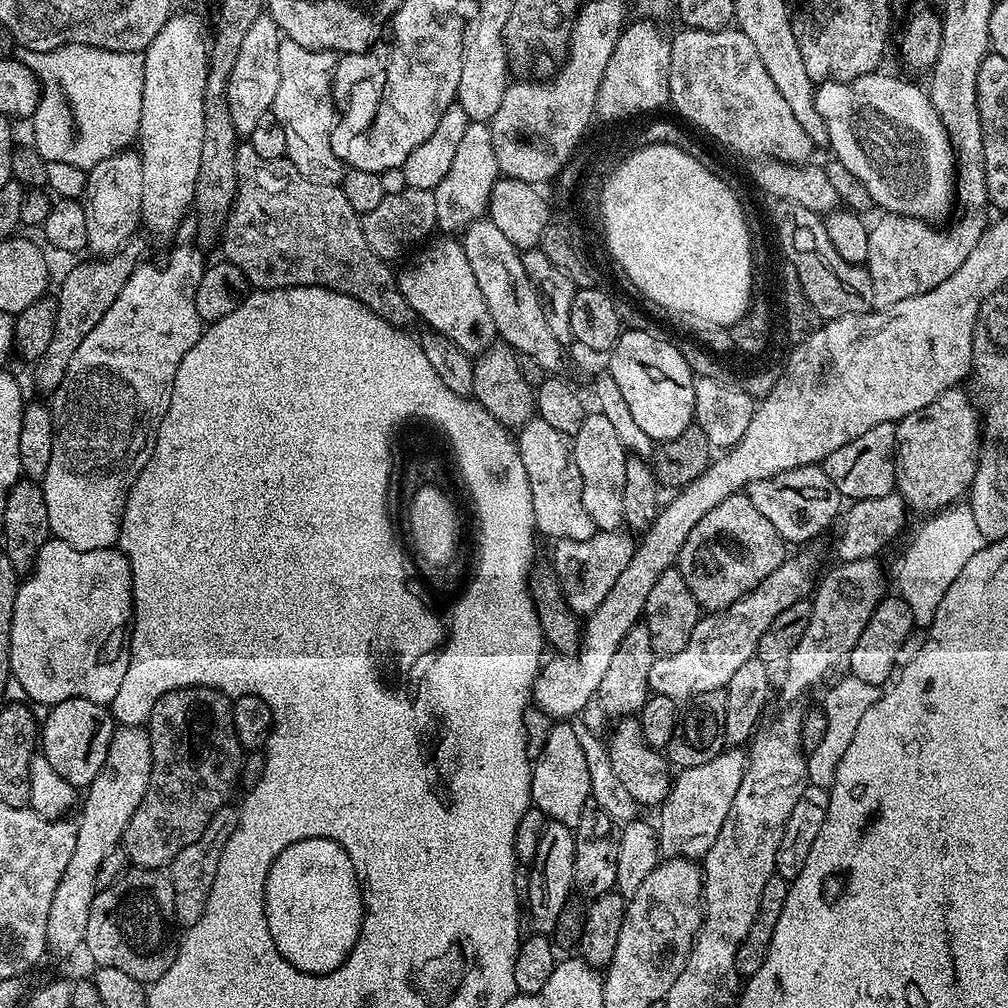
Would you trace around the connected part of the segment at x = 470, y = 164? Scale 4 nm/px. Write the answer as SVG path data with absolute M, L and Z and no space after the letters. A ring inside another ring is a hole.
M470 122L466 126L458 150L454 154L454 163L446 178L438 182L434 198L436 222L439 231L444 234L456 234L481 219L487 213L490 202L490 190L501 175L498 158L494 158L492 130L487 123ZM457 231L457 232L456 232ZM456 232L456 233L454 233Z

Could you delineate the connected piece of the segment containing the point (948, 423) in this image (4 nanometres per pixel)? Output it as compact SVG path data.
M963 387L947 388L930 406L906 414L896 424L896 488L913 513L935 514L957 503L971 488L976 473L978 437L982 431L978 408Z

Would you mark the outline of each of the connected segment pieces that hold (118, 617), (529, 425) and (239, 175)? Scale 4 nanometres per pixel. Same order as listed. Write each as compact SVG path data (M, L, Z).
M50 538L42 546L42 550L38 550L36 563L32 565L25 576L28 577L25 580L23 577L22 583L16 590L14 622L10 626L11 679L15 683L16 680L20 683L21 690L29 696L27 699L33 705L51 706L58 702L66 702L66 698L86 698L90 702L98 702L105 706L111 705L114 694L118 694L118 686L122 686L122 677L125 676L128 665L128 641L132 627L132 571L130 570L130 562L116 546L99 548L98 550L78 550L66 542Z
M533 418L518 430L515 443L533 494L535 531L541 537L552 536L553 541L585 540L593 536L598 529L590 514L586 514L586 506L582 506L582 474L578 474L572 458L570 437L562 434L562 430L554 430L545 420Z
M247 142L237 143L236 146L236 197L224 221L223 240L223 259L238 266L253 289L278 290L298 286L329 288L352 296L394 328L407 329L407 324L414 320L411 306L400 293L397 273L394 270L392 272L393 265L370 250L370 242L366 242L362 227L362 216L350 206L342 188L302 178L302 174L298 174L287 158L258 158L254 146Z

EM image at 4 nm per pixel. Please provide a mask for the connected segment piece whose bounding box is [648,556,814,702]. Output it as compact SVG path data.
M804 556L798 557L797 560L784 559L778 570L774 570L774 574L767 576L752 592L738 598L738 602L734 602L728 608L721 608L719 612L701 615L700 621L694 626L694 634L690 634L690 642L686 642L682 650L672 656L657 655L650 666L649 689L655 695L669 696L674 701L684 702L703 692L727 688L736 671L756 656L758 642L762 642L762 634L766 634L770 622L774 622L774 618L782 614L782 610L794 606L794 602L805 599L813 588L811 562Z

